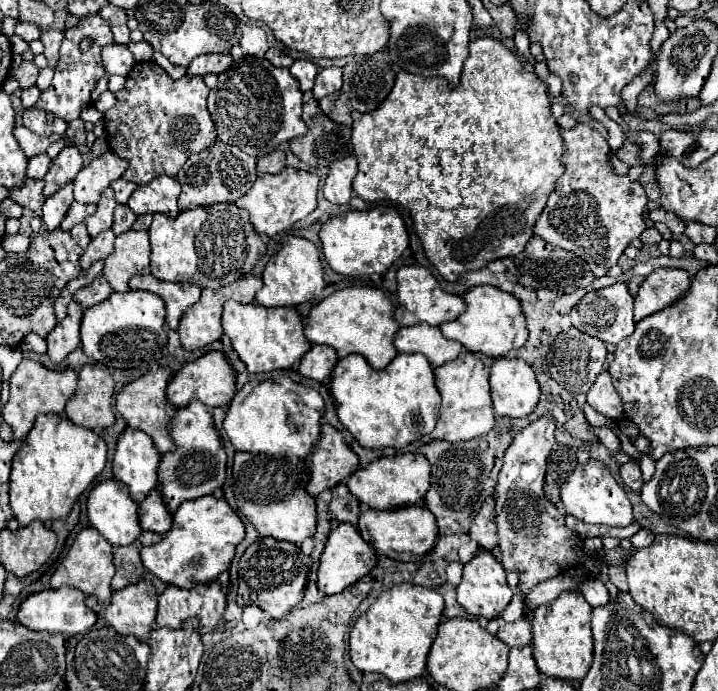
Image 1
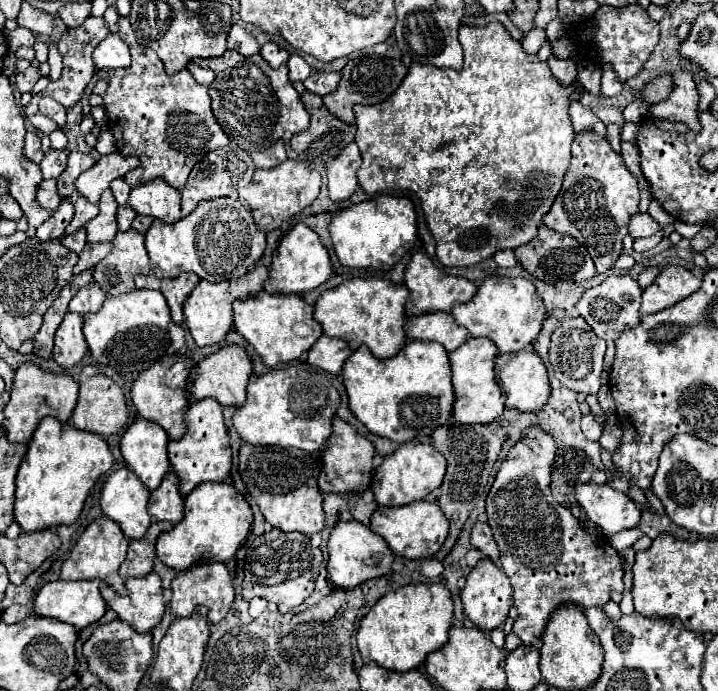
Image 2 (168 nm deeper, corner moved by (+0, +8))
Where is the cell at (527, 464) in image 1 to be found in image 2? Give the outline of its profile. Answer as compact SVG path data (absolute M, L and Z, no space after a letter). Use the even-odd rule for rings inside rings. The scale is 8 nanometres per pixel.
M527 429L525 437L509 451L487 495L489 527L501 551L501 569L513 585L515 607L519 611L519 617L513 625L513 633L521 639L523 645L533 645L535 639L541 639L551 613L563 603L573 603L583 609L603 607L611 599L611 591L623 591L623 563L617 549L613 549L613 545L603 537L601 551L599 539L589 535L571 515L571 511L553 499L549 491L553 459L555 441L551 441L551 437L547 437L541 429Z

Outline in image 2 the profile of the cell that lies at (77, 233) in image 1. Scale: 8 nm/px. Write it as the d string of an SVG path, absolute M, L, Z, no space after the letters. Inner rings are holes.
M79 229L79 233L75 233L75 235L65 235L61 241L63 241L63 245L67 245L67 249L71 249L73 253L79 253L87 243L85 229Z

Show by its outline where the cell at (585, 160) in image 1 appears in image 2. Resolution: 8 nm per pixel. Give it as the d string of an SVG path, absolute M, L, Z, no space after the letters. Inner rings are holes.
M585 131L573 141L573 159L563 181L563 189L543 223L559 233L575 237L587 245L599 273L613 267L623 249L623 237L631 215L639 213L639 187L637 179L625 167L623 157L615 153L605 137Z

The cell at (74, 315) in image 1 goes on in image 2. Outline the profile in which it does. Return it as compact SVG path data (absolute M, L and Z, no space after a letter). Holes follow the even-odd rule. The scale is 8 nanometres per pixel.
M67 313L63 317L63 323L59 325L57 333L55 333L55 347L53 347L53 359L63 367L63 369L71 369L73 365L77 365L85 353L87 353L87 343L83 337L83 317L79 317L77 313Z

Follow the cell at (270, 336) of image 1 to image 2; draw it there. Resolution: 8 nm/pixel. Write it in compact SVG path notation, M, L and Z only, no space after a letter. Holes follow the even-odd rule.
M259 291L255 297L235 301L233 313L235 329L253 345L263 363L269 367L299 359L323 335L321 325L313 319L313 307L299 295L269 295L267 291Z

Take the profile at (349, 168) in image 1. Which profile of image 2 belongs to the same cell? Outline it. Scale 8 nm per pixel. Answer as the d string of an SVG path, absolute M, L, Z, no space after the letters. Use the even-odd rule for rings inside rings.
M357 143L347 145L347 149L343 149L343 153L339 153L339 157L335 157L335 161L331 161L327 165L327 189L329 189L329 197L333 201L345 201L349 199L355 189L357 189L357 175L355 171L361 165L361 153Z

